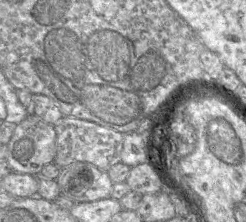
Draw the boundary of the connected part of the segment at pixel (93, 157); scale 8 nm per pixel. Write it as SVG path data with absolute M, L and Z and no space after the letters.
M64 115L54 127L56 131L54 163L60 168L73 162L87 162L107 171L111 166L121 162L120 154L125 134L92 121Z

